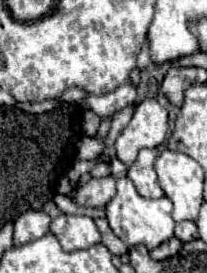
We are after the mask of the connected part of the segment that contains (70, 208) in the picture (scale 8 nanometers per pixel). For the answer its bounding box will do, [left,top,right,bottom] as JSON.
[54,195,104,217]

